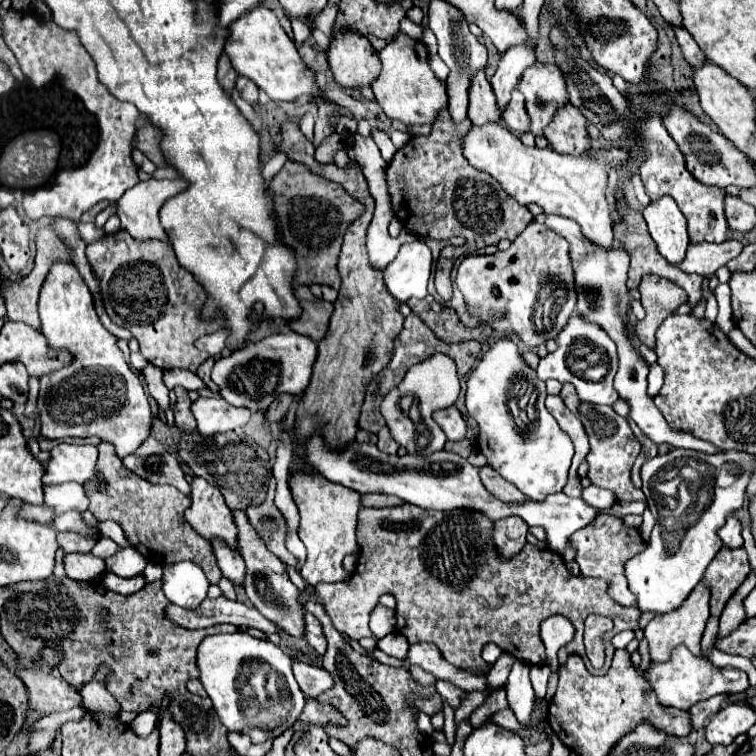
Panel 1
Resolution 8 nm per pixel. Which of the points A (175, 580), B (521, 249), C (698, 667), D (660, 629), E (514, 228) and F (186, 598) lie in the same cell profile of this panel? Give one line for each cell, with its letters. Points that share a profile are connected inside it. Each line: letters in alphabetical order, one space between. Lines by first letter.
A F
B
C
D
E

